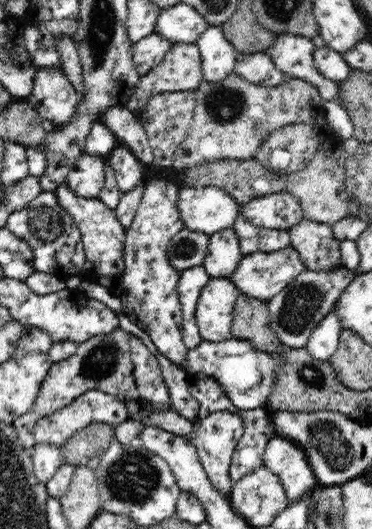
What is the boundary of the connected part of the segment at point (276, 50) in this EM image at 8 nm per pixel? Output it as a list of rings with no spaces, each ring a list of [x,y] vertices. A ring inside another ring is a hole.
[[[283,33],[276,35],[275,44],[265,53],[287,77],[305,80],[317,88],[322,101],[333,99],[340,104],[339,86],[317,70],[314,63],[315,50],[311,38]]]

